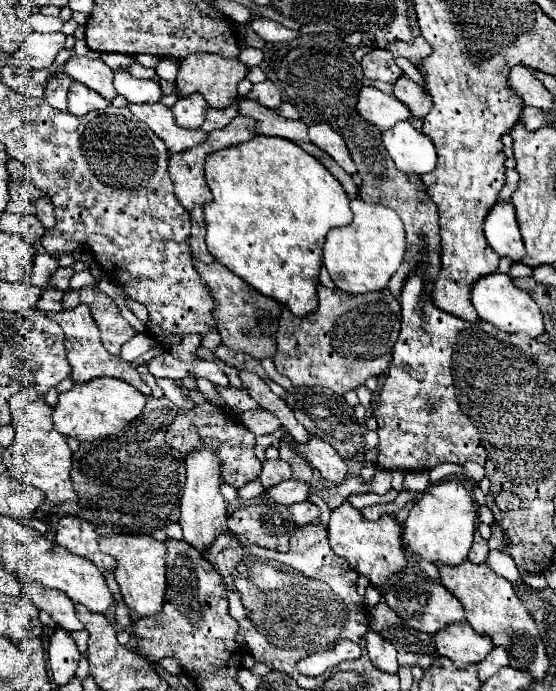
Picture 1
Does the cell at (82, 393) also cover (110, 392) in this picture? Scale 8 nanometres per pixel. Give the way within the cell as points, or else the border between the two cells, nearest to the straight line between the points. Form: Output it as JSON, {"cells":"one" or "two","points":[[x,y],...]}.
{"cells":"one","points":[[96,392]]}

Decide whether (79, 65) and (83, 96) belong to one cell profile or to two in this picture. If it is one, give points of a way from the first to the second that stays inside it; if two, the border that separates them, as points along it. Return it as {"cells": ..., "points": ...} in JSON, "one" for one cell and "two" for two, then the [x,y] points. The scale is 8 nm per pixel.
{"cells":"two","points":[[73,81],[82,82],[88,88],[98,92],[108,102],[111,102]]}

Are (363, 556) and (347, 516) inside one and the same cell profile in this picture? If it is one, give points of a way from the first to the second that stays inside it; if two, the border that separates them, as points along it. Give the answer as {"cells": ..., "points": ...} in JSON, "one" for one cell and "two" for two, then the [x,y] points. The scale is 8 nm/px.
{"cells":"one","points":[[361,550],[351,535]]}

